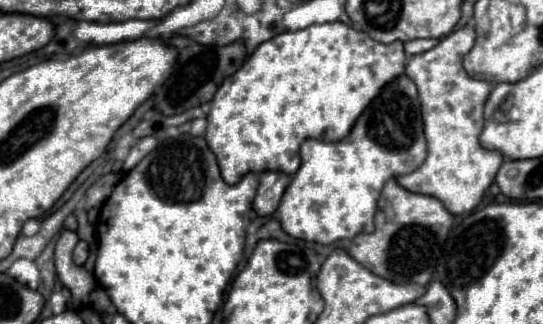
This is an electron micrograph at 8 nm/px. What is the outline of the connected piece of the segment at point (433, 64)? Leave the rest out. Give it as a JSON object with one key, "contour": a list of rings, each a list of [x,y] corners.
{"contour":[[[464,26],[442,38],[442,42],[432,50],[412,56],[406,64],[406,74],[416,84],[422,104],[428,156],[416,172],[398,176],[396,180],[410,192],[442,200],[450,214],[470,214],[494,182],[494,176],[504,160],[498,150],[484,150],[478,144],[478,136],[484,126],[482,110],[490,94],[490,84],[482,80],[470,80],[462,68],[462,58],[470,52],[470,48],[474,48],[474,40],[474,28]]]}

